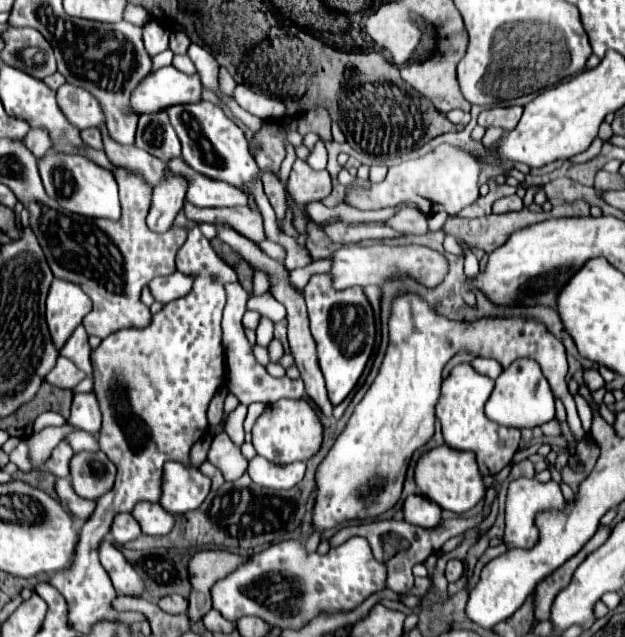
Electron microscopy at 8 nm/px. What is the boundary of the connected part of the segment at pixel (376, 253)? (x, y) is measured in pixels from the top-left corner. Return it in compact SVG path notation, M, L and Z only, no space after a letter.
M343 245L331 255L331 279L333 279L333 289L343 291L347 287L365 287L365 285L379 285L387 277L391 277L397 271L403 273L413 273L417 281L421 281L427 287L437 287L445 273L447 273L447 261L443 255L429 247L419 247L419 245L405 245L405 247L387 247L387 245L371 245L371 247L357 247L357 245Z

